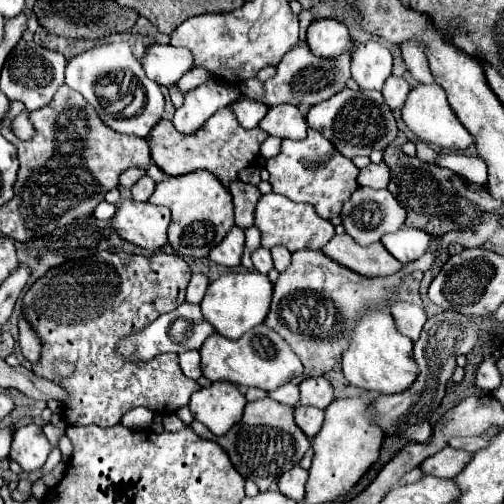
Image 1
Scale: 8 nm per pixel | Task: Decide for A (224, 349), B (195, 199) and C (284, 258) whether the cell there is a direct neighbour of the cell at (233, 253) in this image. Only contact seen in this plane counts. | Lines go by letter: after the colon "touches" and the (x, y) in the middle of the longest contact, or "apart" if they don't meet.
A: apart
B: touches (221, 240)
C: apart

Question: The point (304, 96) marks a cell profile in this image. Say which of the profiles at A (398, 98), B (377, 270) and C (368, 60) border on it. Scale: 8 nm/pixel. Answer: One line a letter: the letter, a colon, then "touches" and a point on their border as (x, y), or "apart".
A: apart
B: apart
C: touches (351, 60)

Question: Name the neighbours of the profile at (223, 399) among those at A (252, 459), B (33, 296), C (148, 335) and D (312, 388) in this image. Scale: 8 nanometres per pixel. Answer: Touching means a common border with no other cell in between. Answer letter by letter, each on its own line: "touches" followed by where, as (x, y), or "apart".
A: touches (228, 431)
B: touches (192, 394)
C: apart
D: apart

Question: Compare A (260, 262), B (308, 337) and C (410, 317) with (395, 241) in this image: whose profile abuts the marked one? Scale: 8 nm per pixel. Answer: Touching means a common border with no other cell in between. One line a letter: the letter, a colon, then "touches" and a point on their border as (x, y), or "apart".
A: apart
B: touches (422, 255)
C: apart

